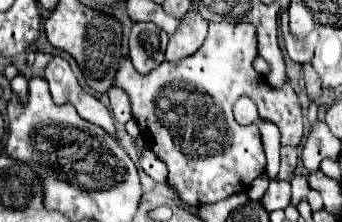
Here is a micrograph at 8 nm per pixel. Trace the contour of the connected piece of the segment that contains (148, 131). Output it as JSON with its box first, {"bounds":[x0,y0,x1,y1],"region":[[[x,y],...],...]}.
{"bounds":[113,22,303,206],"region":[[[209,22],[209,34],[205,38],[205,44],[191,56],[179,60],[179,62],[161,62],[159,68],[151,70],[151,74],[139,74],[133,66],[131,66],[131,60],[129,56],[123,56],[121,62],[119,62],[119,70],[115,74],[115,82],[113,86],[125,90],[125,94],[129,96],[131,100],[131,110],[133,110],[133,118],[141,130],[141,136],[143,140],[147,142],[147,146],[157,154],[157,158],[169,168],[169,182],[177,188],[179,192],[179,198],[189,204],[189,206],[203,206],[203,204],[213,204],[213,202],[219,202],[219,200],[225,200],[229,198],[231,194],[237,194],[237,192],[245,192],[249,188],[249,184],[265,172],[265,152],[263,152],[263,146],[261,146],[261,136],[259,136],[259,130],[255,124],[247,124],[247,126],[241,126],[235,116],[233,116],[233,106],[235,102],[245,94],[249,96],[255,104],[257,104],[257,110],[259,110],[259,116],[265,118],[265,120],[271,120],[275,122],[277,126],[283,126],[283,146],[299,146],[301,144],[301,138],[303,138],[303,116],[301,116],[301,106],[299,106],[299,100],[297,100],[297,94],[291,86],[283,86],[281,90],[271,90],[267,86],[267,82],[263,80],[261,74],[255,72],[253,68],[253,60],[257,56],[257,38],[255,38],[255,28],[251,24],[225,24],[225,22]]]}

